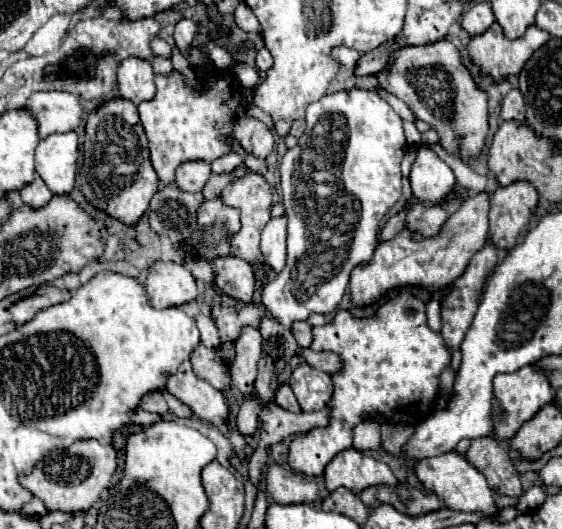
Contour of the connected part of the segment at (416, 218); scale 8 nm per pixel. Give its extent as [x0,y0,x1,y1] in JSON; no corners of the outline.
[405,202,449,238]

